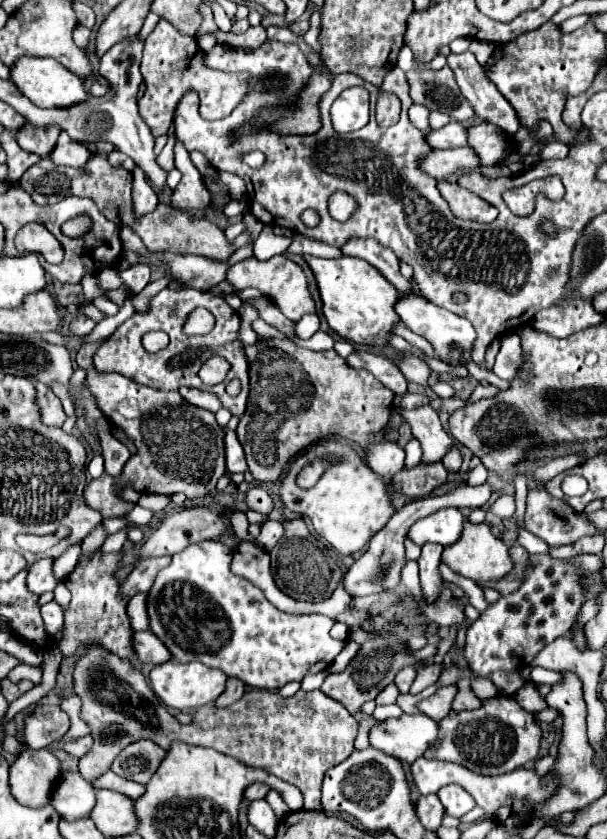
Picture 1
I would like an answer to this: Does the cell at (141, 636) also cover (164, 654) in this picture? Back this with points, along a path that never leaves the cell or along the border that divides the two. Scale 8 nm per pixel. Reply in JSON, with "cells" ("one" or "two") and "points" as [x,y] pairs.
{"cells":"one","points":[[153,644]]}

